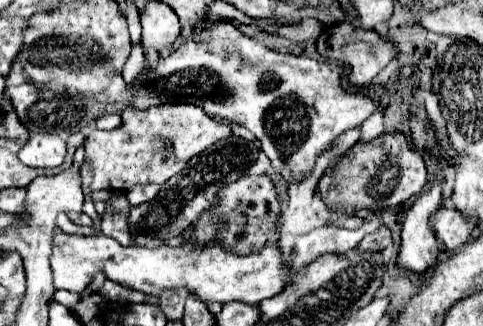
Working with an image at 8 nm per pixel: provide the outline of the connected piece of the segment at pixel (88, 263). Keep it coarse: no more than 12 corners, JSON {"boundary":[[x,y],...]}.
{"boundary":[[54,234],[54,288],[102,272],[160,296],[260,304],[284,288],[276,244],[218,246],[122,246]]}

